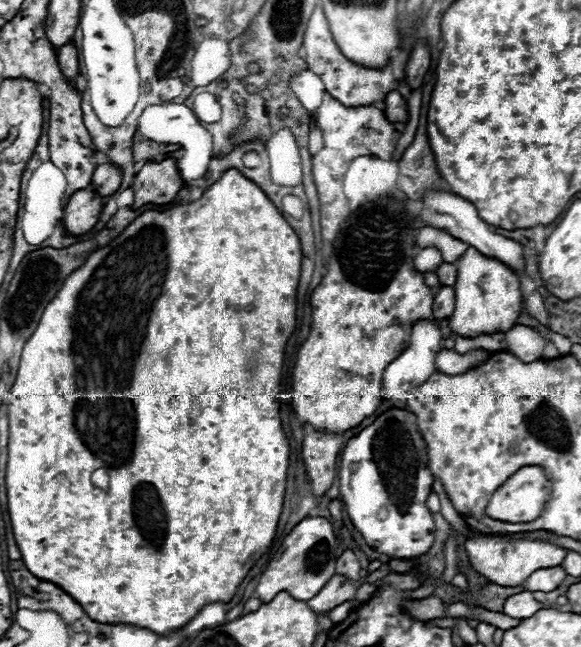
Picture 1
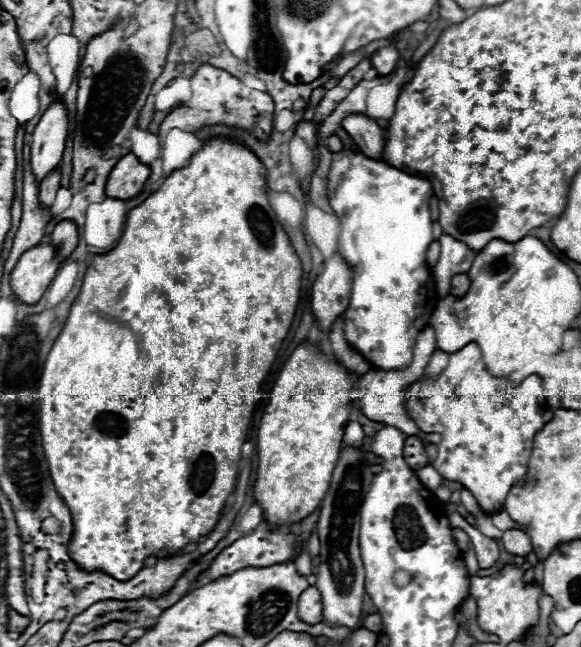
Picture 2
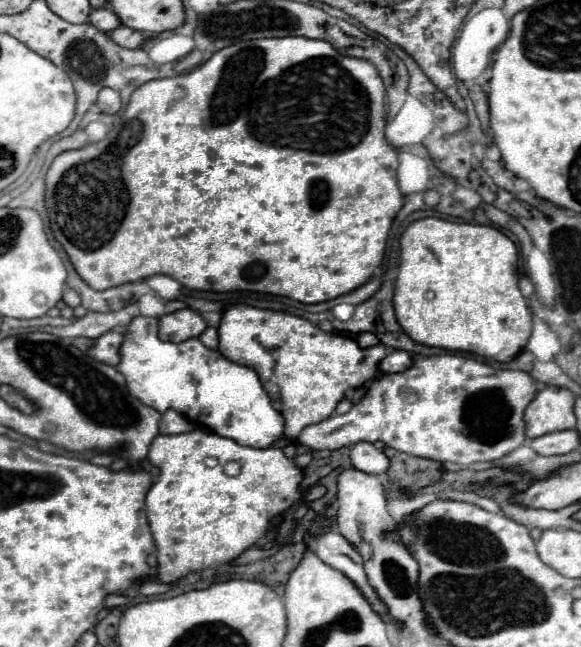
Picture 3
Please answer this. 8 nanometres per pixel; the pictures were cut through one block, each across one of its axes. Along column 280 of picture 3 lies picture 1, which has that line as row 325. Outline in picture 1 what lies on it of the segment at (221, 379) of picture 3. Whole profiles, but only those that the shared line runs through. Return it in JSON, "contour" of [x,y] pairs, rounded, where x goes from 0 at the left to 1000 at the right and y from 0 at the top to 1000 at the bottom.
{"contour":[[[719,498],[713,501],[713,513],[706,522],[706,535],[678,553],[668,569],[661,572],[657,584],[657,606],[664,615],[675,615],[682,621],[699,621],[699,612],[706,603],[713,603],[719,594],[730,594],[747,575],[750,575],[750,547],[757,544],[757,507],[747,498]]]}

